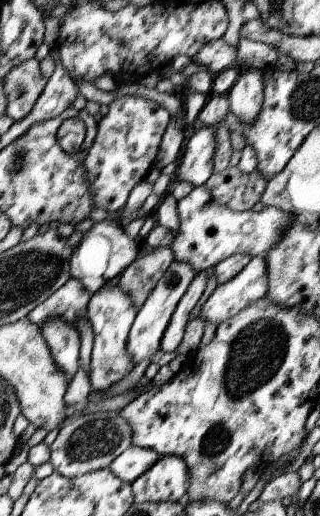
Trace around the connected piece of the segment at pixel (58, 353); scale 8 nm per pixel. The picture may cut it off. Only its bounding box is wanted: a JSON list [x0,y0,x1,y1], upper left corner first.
[40,318,81,380]

